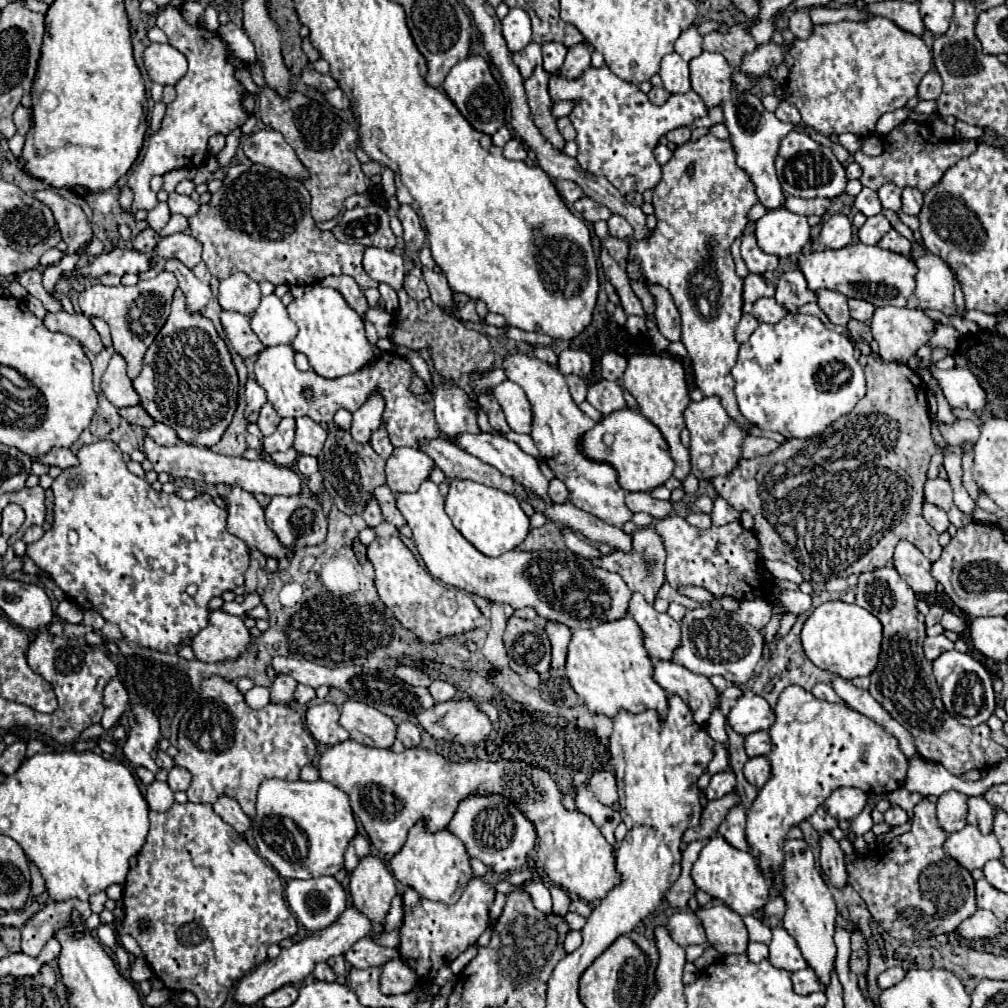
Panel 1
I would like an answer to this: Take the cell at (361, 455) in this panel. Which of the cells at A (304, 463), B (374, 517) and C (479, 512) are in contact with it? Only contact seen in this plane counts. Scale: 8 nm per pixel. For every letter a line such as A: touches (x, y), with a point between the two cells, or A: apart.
A: touches (318, 464)
B: touches (365, 504)
C: apart

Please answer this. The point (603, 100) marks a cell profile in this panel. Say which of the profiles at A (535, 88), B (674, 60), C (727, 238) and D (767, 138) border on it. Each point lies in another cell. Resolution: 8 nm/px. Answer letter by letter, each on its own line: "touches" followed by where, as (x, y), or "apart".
A: touches (547, 90)
B: touches (680, 92)
C: touches (659, 180)
D: touches (700, 97)

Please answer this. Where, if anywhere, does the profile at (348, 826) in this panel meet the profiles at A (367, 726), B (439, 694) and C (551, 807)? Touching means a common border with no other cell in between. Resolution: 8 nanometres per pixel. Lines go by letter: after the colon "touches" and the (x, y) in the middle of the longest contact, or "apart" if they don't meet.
A: apart
B: apart
C: touches (348, 798)

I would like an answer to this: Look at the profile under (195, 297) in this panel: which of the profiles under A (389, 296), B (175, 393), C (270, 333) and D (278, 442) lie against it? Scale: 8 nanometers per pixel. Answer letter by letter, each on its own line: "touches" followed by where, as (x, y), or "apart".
A: apart
B: touches (185, 303)
C: apart
D: apart

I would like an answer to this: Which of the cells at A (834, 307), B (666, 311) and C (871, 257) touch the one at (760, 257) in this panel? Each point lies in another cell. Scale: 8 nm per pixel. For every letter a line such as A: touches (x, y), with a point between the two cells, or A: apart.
A: apart
B: apart
C: apart

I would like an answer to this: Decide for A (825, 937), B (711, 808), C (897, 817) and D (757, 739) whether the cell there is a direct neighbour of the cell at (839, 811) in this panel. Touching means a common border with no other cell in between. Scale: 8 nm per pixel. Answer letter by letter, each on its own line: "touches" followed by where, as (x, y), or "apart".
A: apart
B: apart
C: apart
D: apart

